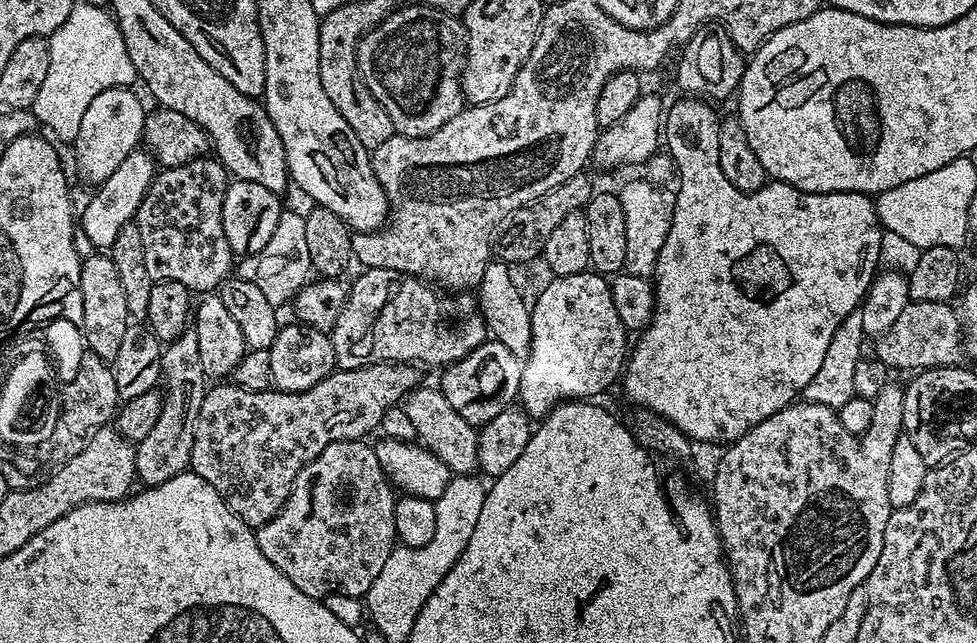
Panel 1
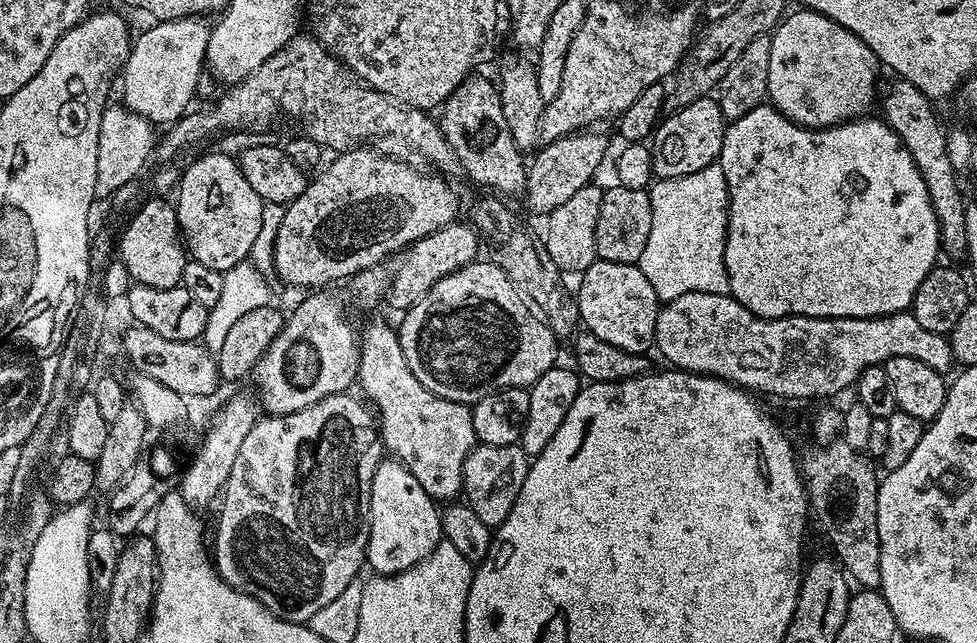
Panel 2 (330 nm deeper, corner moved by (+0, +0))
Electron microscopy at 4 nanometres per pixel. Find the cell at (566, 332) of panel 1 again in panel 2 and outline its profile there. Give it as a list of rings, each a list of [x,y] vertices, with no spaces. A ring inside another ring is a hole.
[[[597,258],[579,277],[580,289],[575,289],[576,309],[580,312],[580,324],[593,332],[602,342],[618,346],[633,354],[644,354],[653,347],[656,338],[656,316],[661,305],[654,294],[654,286],[646,282],[639,266],[606,262]]]

